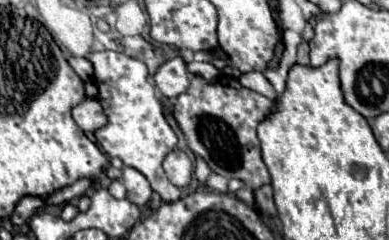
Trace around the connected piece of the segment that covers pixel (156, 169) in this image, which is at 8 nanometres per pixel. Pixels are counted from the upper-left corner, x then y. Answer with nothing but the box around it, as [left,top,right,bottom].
[85,51,181,201]

